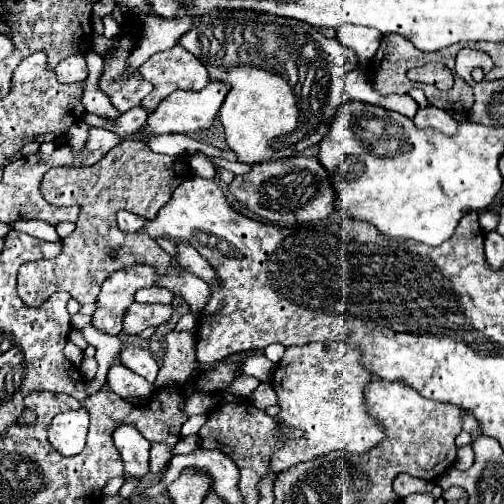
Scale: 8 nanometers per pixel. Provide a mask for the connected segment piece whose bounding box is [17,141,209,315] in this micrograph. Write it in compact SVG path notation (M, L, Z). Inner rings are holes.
M121 141L101 161L91 167L55 167L49 169L41 181L41 191L47 203L69 207L79 205L77 229L63 239L63 249L49 261L31 261L21 265L17 289L27 305L41 305L49 293L67 291L81 305L95 303L101 281L111 273L131 265L151 265L157 273L155 285L169 289L187 301L193 315L205 307L209 299L209 285L187 271L175 271L171 257L145 233L121 233L117 227L117 211L125 209L145 219L155 219L159 209L171 199L175 187L189 179L193 173L183 157L169 157L153 153L143 141Z

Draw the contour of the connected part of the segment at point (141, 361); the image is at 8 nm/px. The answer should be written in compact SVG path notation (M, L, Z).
M127 345L127 347L123 347L119 359L121 359L121 365L123 365L123 367L127 367L127 369L131 369L133 373L145 377L149 383L155 383L159 365L157 365L157 361L153 359L151 351L143 349L143 347L137 347L137 345Z

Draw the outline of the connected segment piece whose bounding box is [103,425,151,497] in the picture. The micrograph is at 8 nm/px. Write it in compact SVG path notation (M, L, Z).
M119 425L113 433L113 439L115 439L115 447L121 453L125 471L121 477L115 477L105 485L103 495L107 495L107 497L117 495L117 491L123 487L123 483L129 477L143 479L149 473L149 449L151 449L151 445L147 441L143 441L141 433L137 433L137 429L133 429L133 425Z

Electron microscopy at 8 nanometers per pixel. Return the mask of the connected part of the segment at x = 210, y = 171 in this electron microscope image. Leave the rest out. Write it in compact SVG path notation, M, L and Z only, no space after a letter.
M201 152L192 154L190 166L194 174L199 177L212 179L216 175L216 167L211 163L210 158Z

